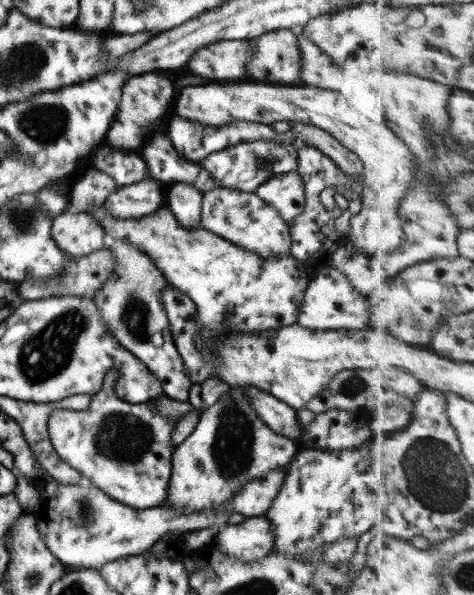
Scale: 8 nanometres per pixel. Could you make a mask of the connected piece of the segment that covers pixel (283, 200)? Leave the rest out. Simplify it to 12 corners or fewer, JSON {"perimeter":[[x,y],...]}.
{"perimeter":[[298,171],[272,176],[256,193],[288,225],[306,206]]}

